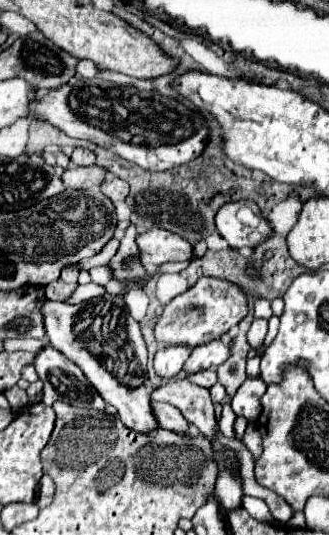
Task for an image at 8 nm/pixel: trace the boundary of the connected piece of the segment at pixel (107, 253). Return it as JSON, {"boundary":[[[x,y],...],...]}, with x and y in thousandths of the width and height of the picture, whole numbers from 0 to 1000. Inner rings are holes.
{"boundary":[[[340,445],[292,479],[280,479],[280,482],[261,482],[261,486],[249,486],[243,490],[243,497],[237,501],[255,501],[255,505],[274,505],[274,501],[286,501],[286,497],[310,497],[310,493],[328,493],[340,482],[347,482],[347,475],[353,475],[353,467],[359,467],[359,460],[365,460],[365,449],[359,445]]]}

